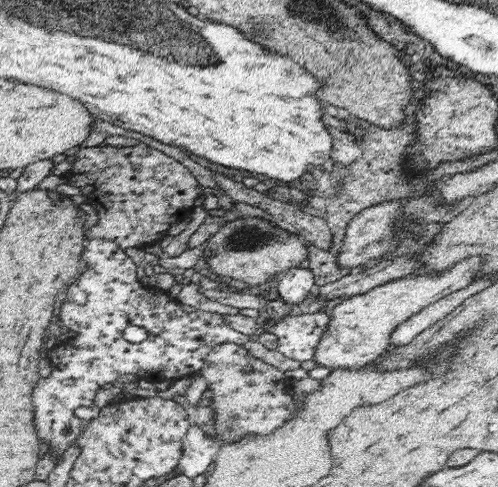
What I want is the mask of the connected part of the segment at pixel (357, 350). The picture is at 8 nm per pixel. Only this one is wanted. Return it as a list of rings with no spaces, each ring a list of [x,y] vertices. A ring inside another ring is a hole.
[[[472,256],[456,264],[452,270],[442,272],[438,276],[412,274],[386,282],[386,284],[371,288],[368,292],[356,294],[340,302],[329,315],[330,322],[316,347],[313,361],[317,362],[318,367],[324,366],[332,369],[354,369],[372,363],[388,349],[391,332],[396,330],[398,324],[418,314],[424,306],[438,302],[440,298],[460,288],[466,288],[480,268],[482,268],[482,258]]]

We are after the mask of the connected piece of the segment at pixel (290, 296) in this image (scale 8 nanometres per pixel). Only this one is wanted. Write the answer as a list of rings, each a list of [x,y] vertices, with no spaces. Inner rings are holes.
[[[305,265],[290,268],[281,276],[277,286],[282,302],[300,304],[315,286],[314,275]]]

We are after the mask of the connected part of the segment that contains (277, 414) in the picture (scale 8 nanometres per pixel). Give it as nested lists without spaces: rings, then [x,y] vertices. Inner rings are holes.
[[[226,342],[212,348],[198,372],[207,382],[215,422],[209,428],[213,435],[230,444],[248,436],[266,436],[276,432],[293,414],[295,397],[286,394],[294,382],[284,372],[254,358],[244,345]]]

